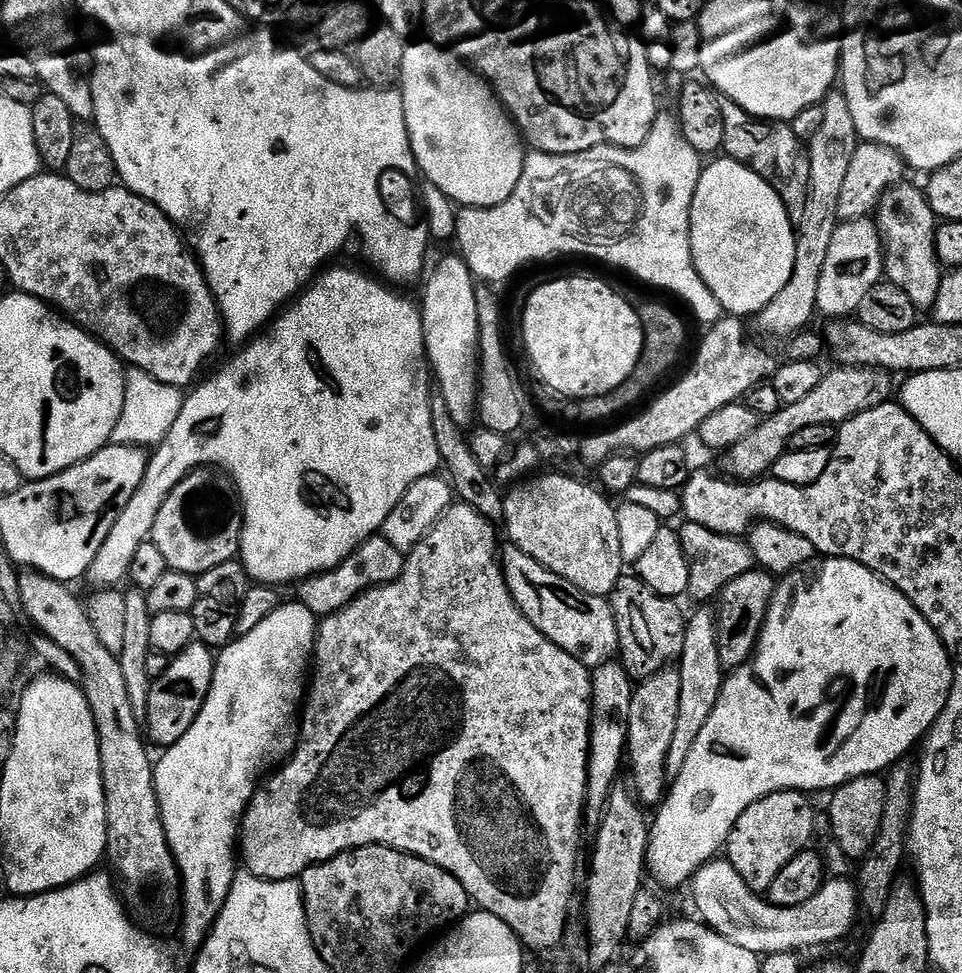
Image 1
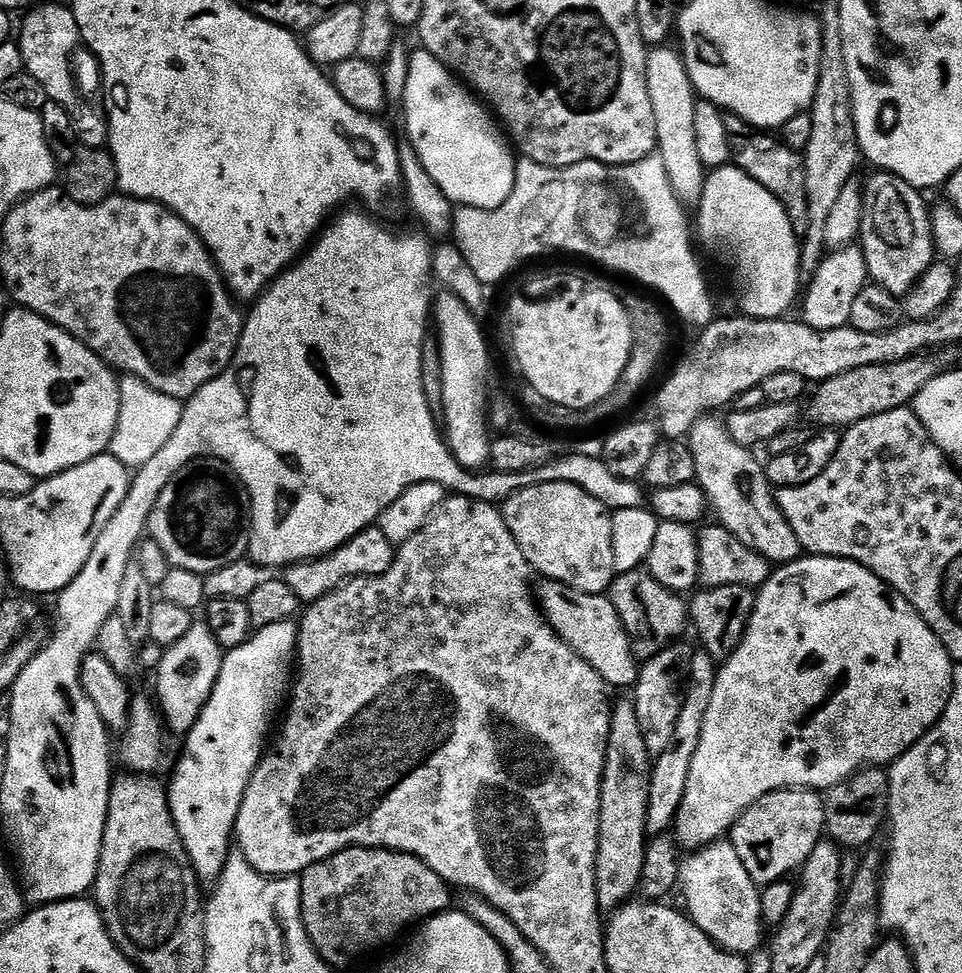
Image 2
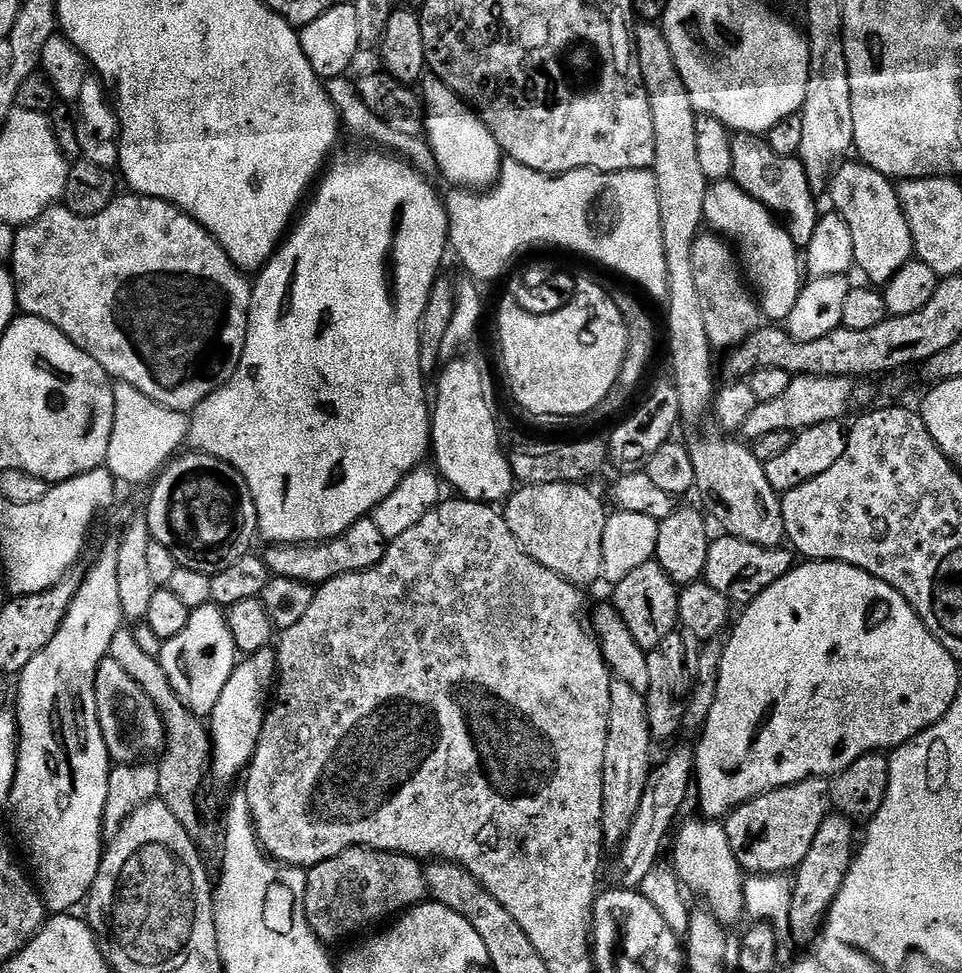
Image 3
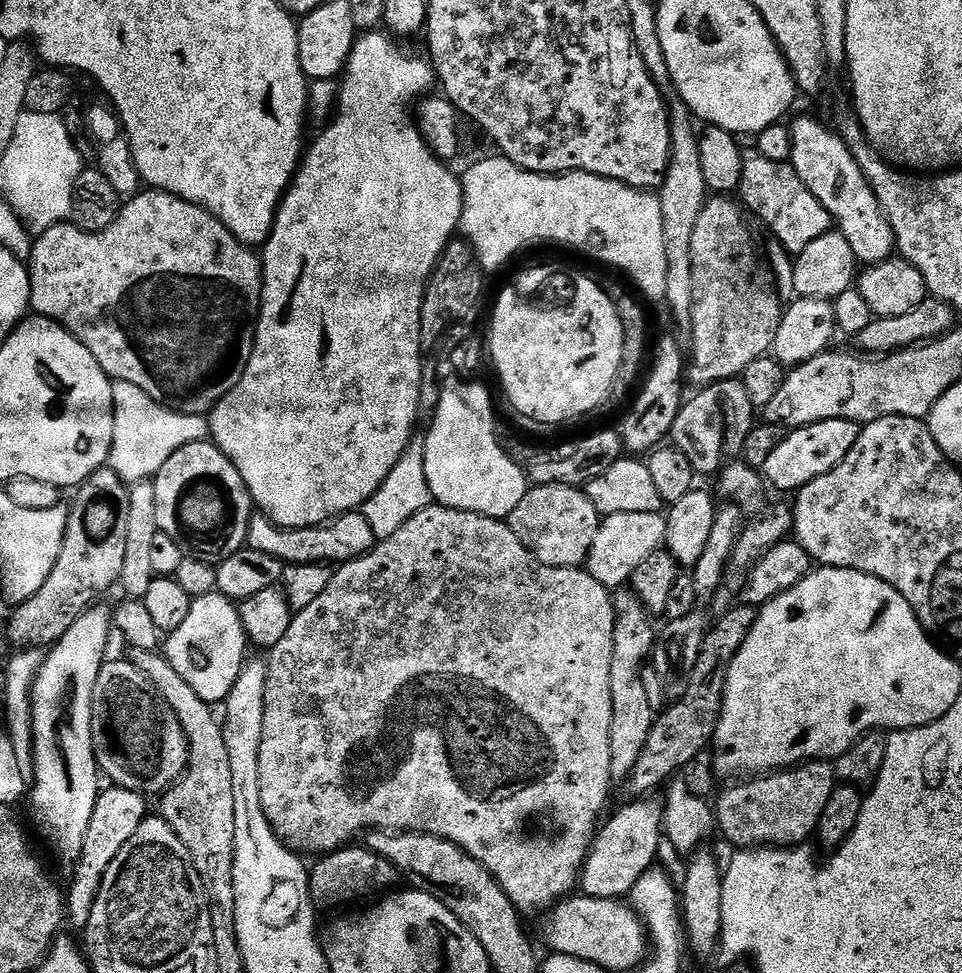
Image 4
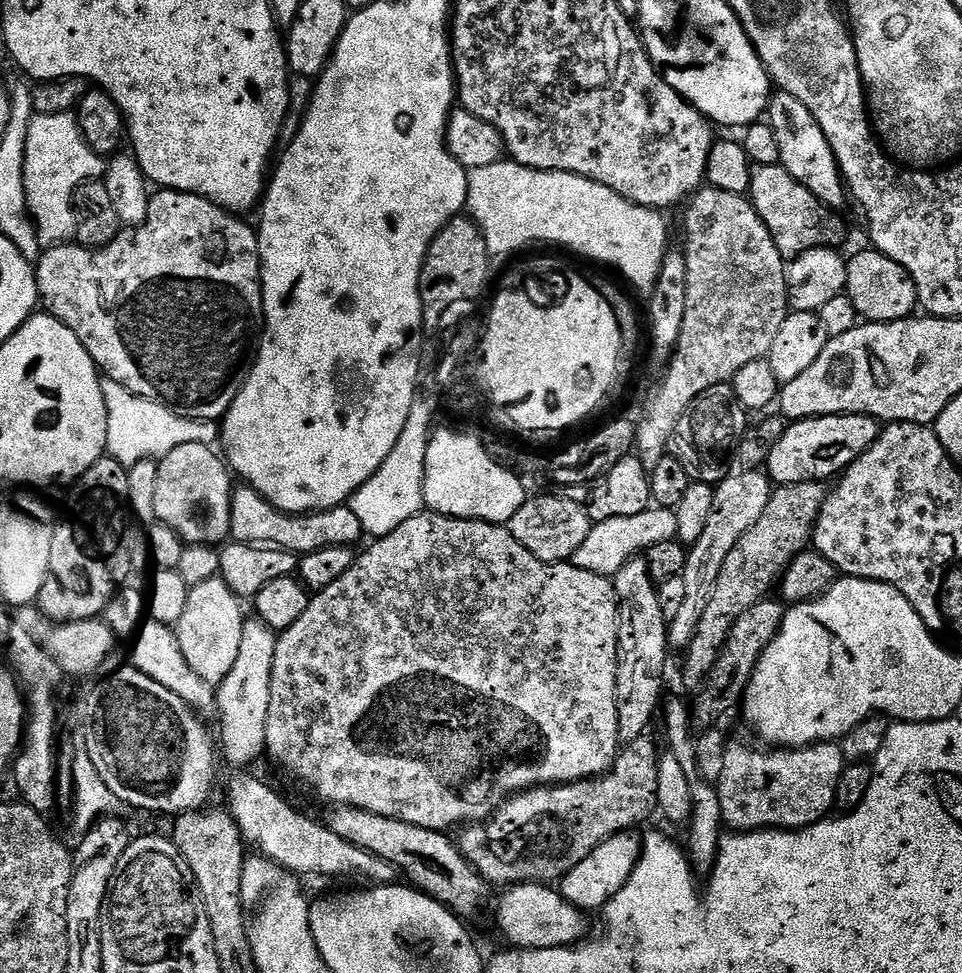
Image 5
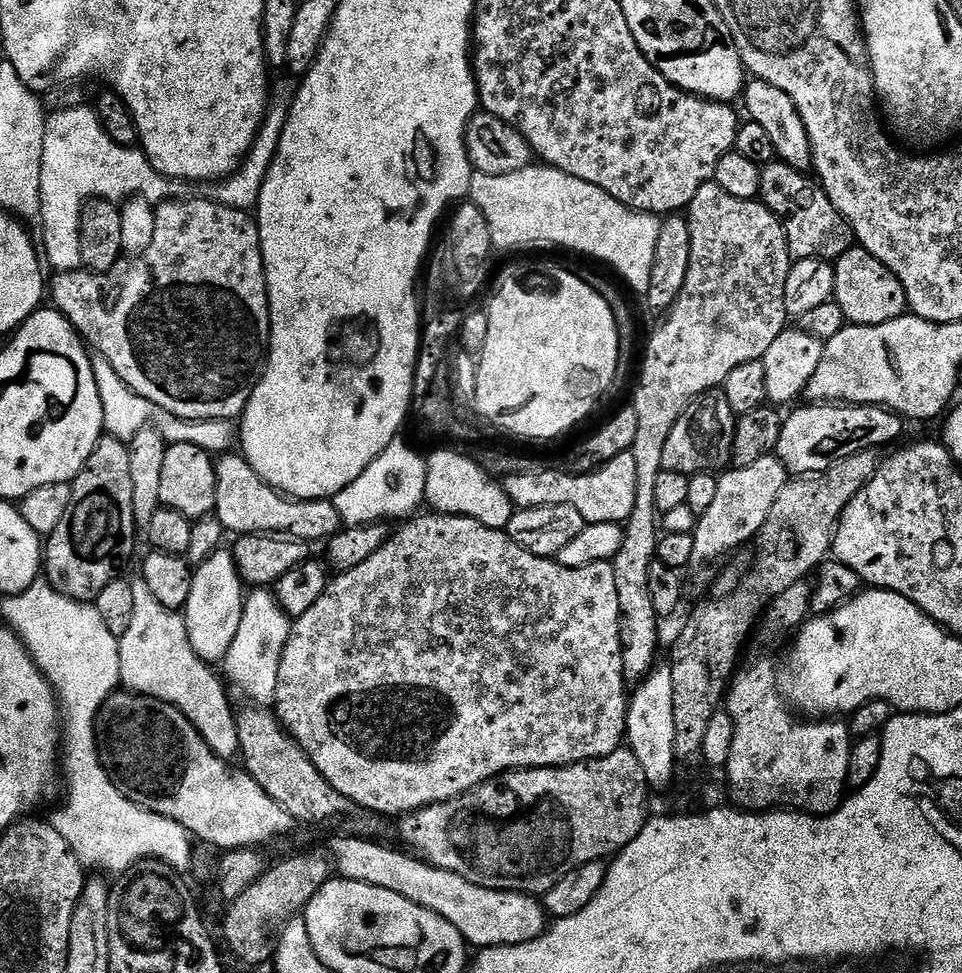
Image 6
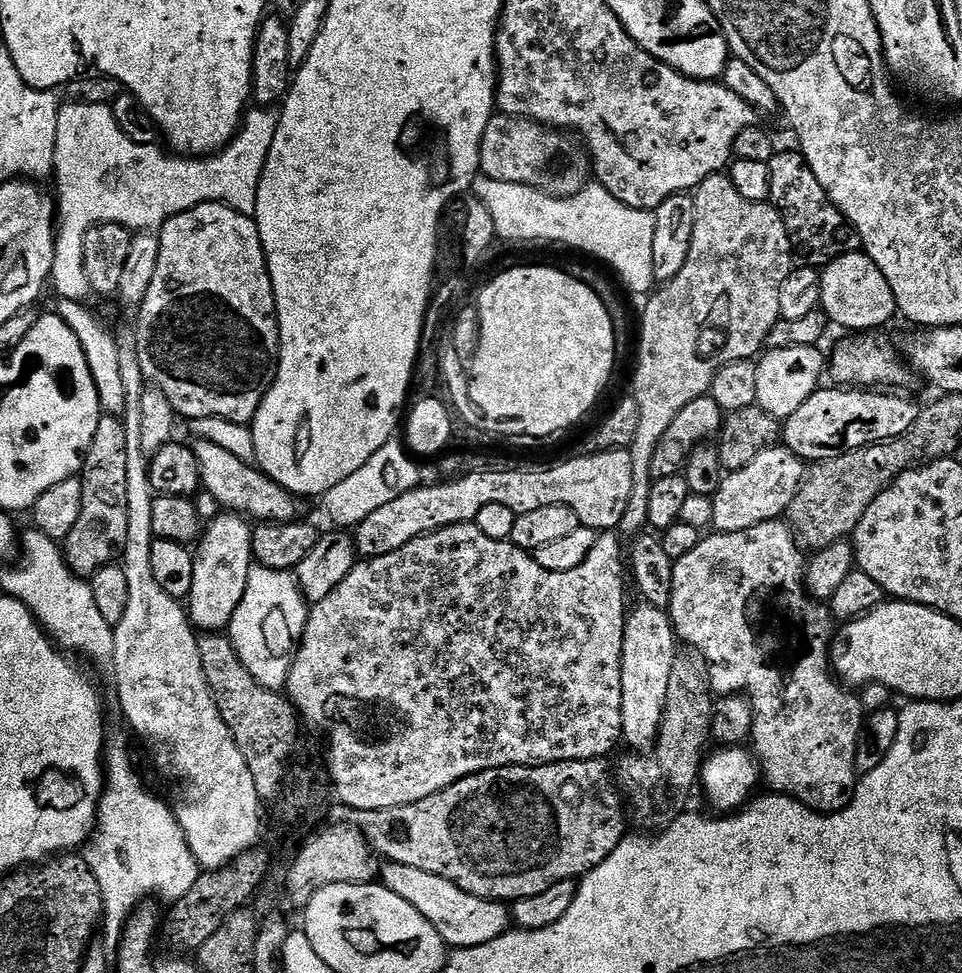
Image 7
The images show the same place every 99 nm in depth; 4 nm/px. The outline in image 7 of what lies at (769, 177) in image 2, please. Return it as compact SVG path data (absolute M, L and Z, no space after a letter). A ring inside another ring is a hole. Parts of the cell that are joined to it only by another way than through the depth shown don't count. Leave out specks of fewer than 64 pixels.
M777 151L771 161L772 173L770 186L772 187L771 203L780 212L786 222L788 235L793 238L800 236L798 247L794 252L797 265L805 268L823 269L824 265L848 252L861 251L860 236L856 229L849 224L847 218L836 210L834 202L822 190L822 182L814 178L814 170L806 162L806 158L799 154Z

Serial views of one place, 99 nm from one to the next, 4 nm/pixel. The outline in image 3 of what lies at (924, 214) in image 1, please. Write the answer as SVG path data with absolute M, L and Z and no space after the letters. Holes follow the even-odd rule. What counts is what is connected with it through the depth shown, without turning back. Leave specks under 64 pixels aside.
M844 162L837 167L830 181L831 207L839 212L850 226L854 238L855 267L864 271L865 281L883 286L913 259L912 231L900 204L897 185L868 164ZM873 280L873 281L872 281Z

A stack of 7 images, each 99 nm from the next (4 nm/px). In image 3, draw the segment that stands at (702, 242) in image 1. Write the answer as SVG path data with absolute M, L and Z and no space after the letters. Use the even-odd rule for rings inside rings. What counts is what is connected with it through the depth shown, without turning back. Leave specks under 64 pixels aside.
M731 179L721 180L709 187L704 219L709 229L734 241L735 251L747 269L747 279L754 285L761 313L767 319L769 316L772 322L787 321L802 287L802 260L796 257L798 249L788 229L778 223L777 217L761 200L751 196Z

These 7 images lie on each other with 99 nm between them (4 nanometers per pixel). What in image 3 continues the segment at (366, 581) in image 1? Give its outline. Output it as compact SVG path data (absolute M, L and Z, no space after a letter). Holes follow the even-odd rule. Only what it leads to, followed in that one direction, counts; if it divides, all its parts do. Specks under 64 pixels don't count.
M371 518L354 522L342 536L333 540L322 540L315 544L274 544L263 549L262 555L269 573L282 578L294 578L303 584L319 586L338 578L342 574L370 570L382 562L389 541Z

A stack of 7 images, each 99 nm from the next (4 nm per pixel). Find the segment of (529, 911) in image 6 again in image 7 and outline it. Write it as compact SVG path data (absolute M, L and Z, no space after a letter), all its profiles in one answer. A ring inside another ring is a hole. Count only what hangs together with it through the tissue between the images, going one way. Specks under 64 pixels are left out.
M388 862L379 869L378 876L385 888L398 894L398 898L406 898L406 902L410 902L410 906L414 906L414 910L418 910L434 930L438 930L449 949L482 946L509 931L510 912L501 901L466 894L466 890L454 886L454 882L438 878L438 874L426 874L422 870L414 870L414 866Z

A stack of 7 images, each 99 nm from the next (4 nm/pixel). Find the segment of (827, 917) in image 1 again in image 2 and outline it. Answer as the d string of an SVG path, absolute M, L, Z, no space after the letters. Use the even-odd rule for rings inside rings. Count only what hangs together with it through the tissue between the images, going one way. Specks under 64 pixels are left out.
M721 838L685 855L678 884L681 889L684 887L683 907L687 915L725 952L749 954L763 942L766 925L760 909L761 889L746 874L738 850L727 839Z

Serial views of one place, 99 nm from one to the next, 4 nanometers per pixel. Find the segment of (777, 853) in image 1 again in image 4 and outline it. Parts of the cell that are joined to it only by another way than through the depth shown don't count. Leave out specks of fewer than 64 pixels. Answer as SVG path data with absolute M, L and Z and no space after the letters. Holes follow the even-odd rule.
M810 760L787 770L777 770L736 782L714 800L714 815L721 832L737 849L800 846L813 839L822 810L837 786L836 770L824 760Z

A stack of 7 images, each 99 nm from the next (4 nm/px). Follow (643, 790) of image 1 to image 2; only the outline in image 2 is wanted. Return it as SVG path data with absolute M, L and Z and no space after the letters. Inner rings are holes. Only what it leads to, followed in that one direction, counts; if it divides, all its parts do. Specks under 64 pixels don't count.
M684 643L670 644L649 660L643 661L640 677L636 679L634 703L638 710L638 723L642 726L642 738L646 738L646 750L653 758L662 754L669 745L677 728L679 714L682 713L694 653L694 648Z

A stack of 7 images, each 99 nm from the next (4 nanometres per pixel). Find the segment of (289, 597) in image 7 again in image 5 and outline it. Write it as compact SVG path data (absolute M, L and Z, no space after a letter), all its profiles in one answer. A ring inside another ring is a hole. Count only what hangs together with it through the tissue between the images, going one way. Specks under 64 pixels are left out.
M248 618L244 621L244 629L242 630L242 646L238 649L238 658L234 661L234 670L230 670L230 674L226 674L226 678L216 688L216 707L215 709L220 712L220 736L218 732L218 740L222 745L222 756L229 760L232 764L252 764L259 756L265 755L266 749L264 743L266 742L266 714L270 714L270 674L274 670L274 650L276 649L277 633L272 629L265 626L261 620L255 618Z

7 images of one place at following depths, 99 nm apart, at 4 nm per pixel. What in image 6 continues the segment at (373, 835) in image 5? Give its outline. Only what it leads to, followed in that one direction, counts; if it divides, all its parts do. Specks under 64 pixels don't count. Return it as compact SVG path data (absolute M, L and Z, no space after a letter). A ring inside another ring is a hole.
M247 706L236 712L236 725L238 726L239 755L244 756L243 771L270 794L290 814L293 821L312 824L315 820L332 820L335 816L348 816L357 811L358 805L350 798L338 794L330 782L310 762L310 758L302 750L297 740L287 732L275 711L268 706Z

